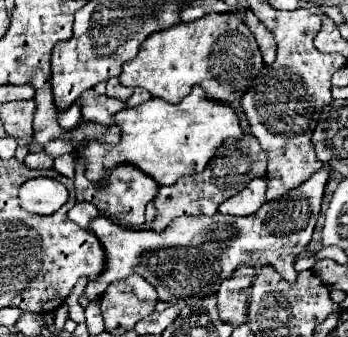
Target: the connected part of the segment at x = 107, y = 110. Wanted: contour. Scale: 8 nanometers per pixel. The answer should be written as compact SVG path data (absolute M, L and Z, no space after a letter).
M85 90L79 96L79 104L81 104L81 118L85 122L97 122L103 126L113 124L113 116L125 108L121 100L101 96L95 90Z

